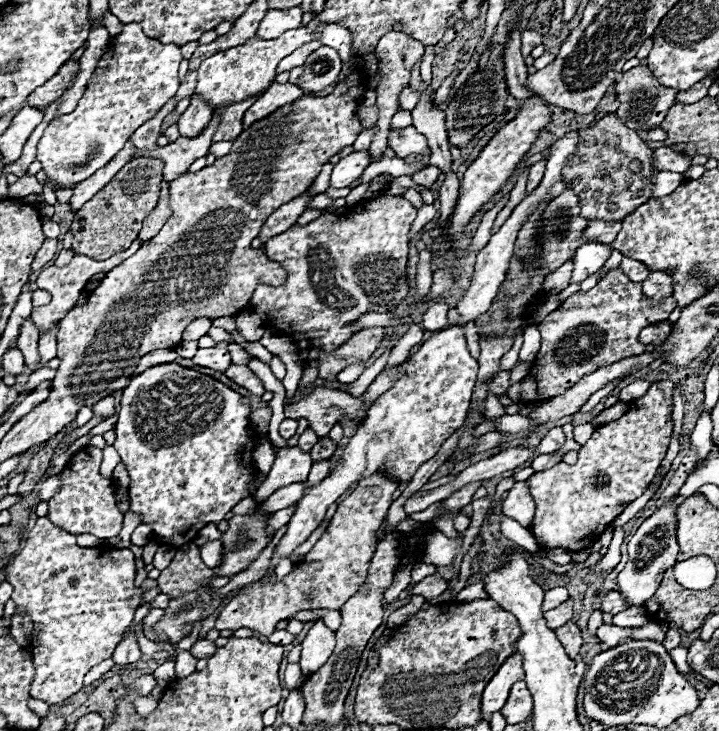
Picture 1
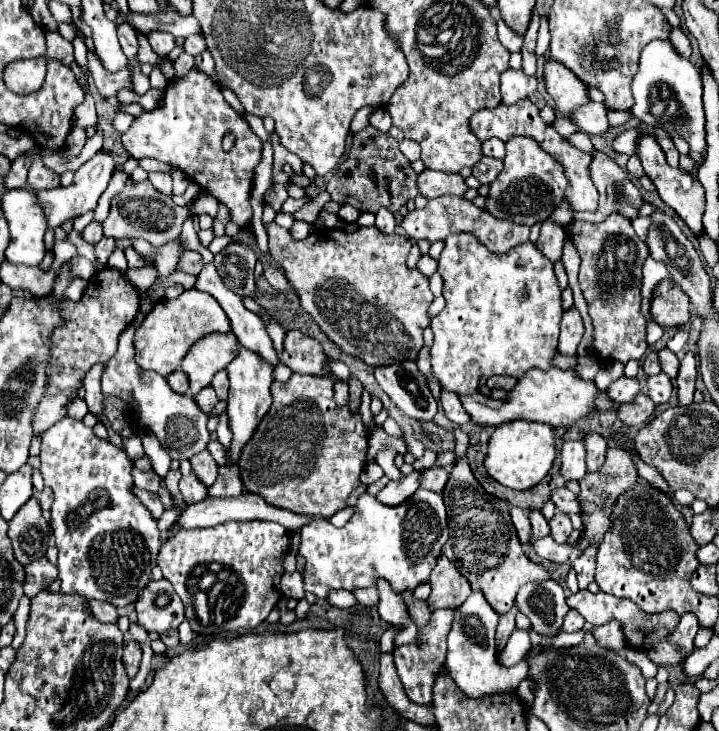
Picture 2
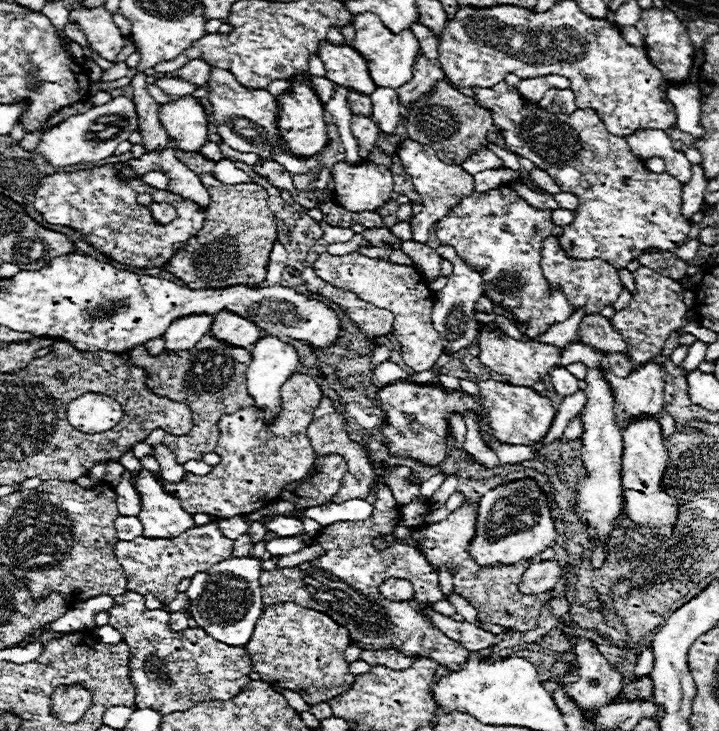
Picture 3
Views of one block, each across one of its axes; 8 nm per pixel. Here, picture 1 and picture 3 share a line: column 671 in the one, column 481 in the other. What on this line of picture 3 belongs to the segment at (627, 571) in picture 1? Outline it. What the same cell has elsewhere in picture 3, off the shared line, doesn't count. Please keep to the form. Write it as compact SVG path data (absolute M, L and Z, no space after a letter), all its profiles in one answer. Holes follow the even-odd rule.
M520 480L500 484L486 492L478 502L476 532L468 546L468 554L478 566L512 566L522 560L532 560L554 544L556 528L550 518L546 496L540 492L534 480Z

